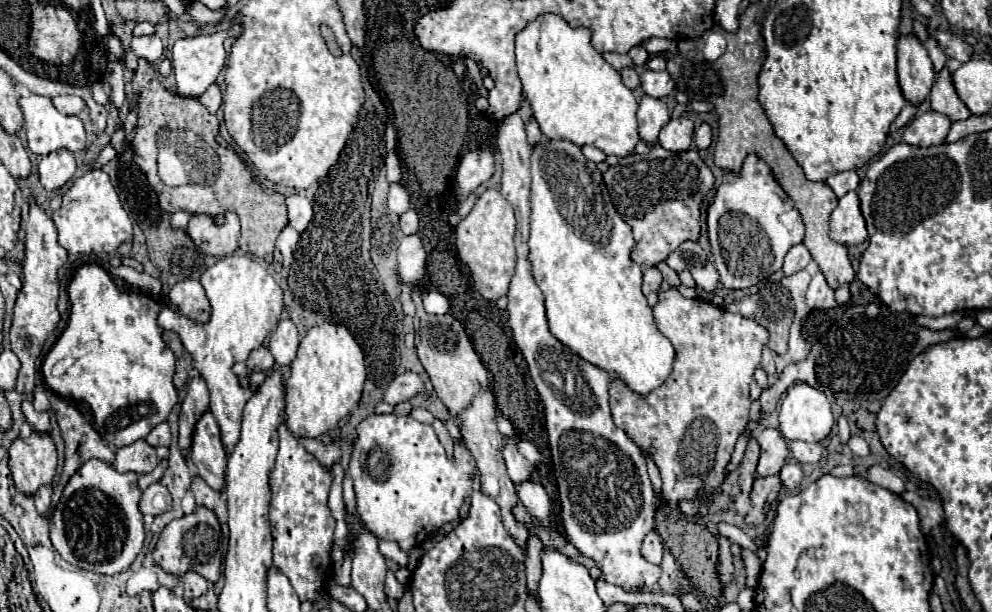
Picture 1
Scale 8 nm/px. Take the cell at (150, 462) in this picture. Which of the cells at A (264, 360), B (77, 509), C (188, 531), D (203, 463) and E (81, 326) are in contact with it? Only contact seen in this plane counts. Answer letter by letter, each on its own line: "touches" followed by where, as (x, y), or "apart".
A: apart
B: touches (125, 471)
C: apart
D: apart
E: touches (131, 443)

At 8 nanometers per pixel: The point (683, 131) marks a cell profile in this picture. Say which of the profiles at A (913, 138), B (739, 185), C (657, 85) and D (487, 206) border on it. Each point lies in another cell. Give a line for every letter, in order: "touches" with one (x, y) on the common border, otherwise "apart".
A: apart
B: apart
C: apart
D: apart

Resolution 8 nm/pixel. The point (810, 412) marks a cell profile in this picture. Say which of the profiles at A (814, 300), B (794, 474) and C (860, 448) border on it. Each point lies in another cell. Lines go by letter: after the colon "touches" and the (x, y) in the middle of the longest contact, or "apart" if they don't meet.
A: apart
B: apart
C: apart

